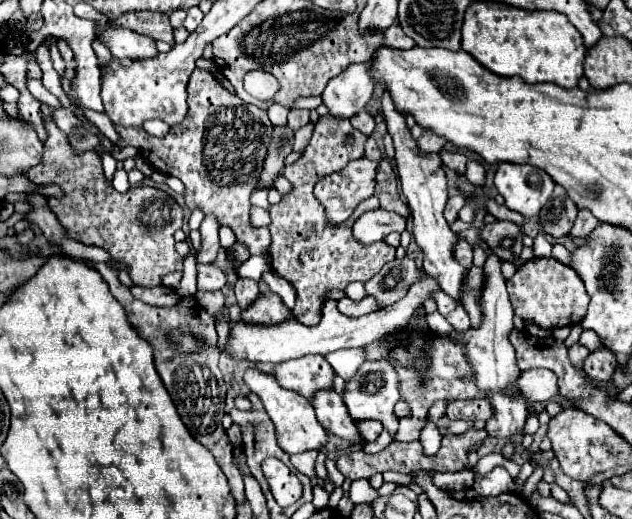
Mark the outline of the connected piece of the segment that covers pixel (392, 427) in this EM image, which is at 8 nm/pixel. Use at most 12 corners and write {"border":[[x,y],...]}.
{"border":[[365,361],[345,383],[353,421],[397,433],[399,381],[389,363]]}

